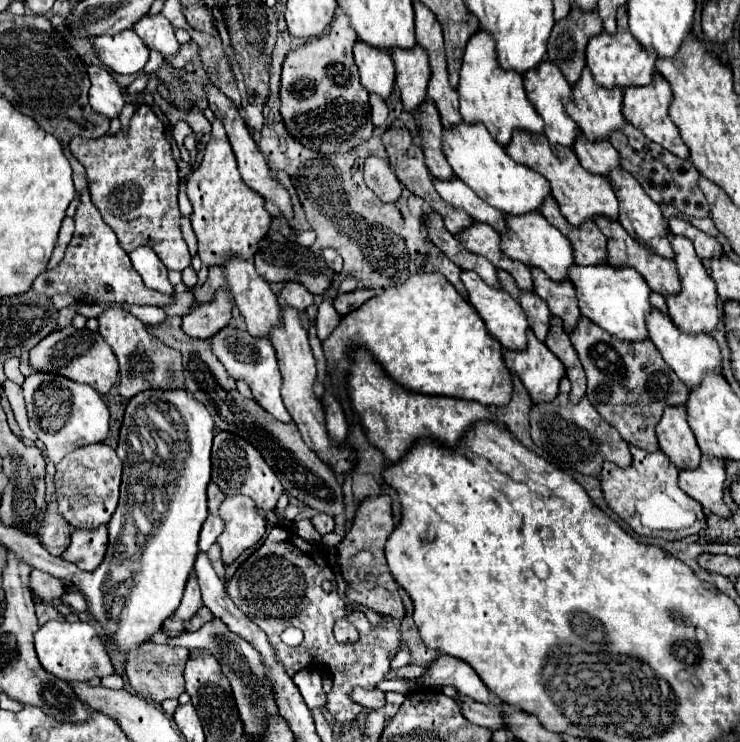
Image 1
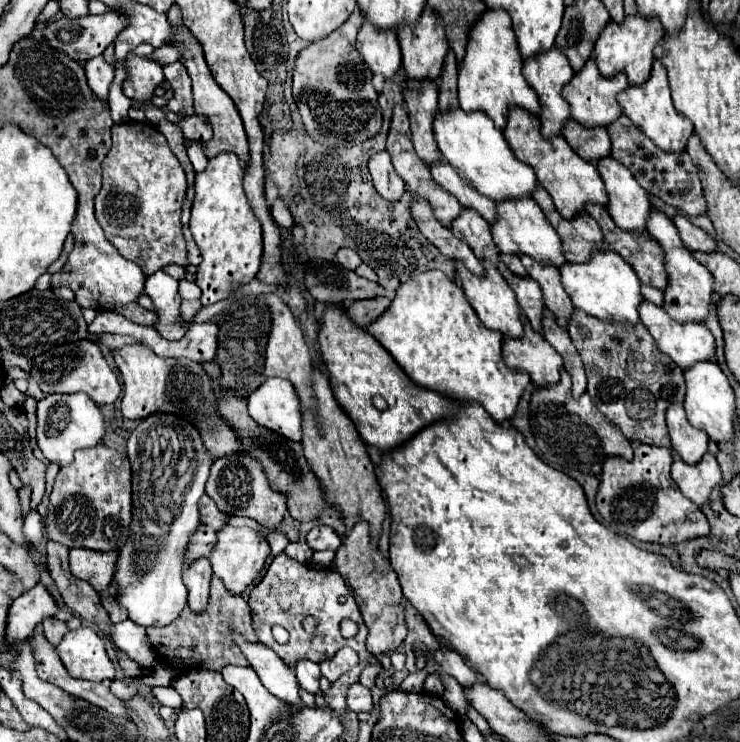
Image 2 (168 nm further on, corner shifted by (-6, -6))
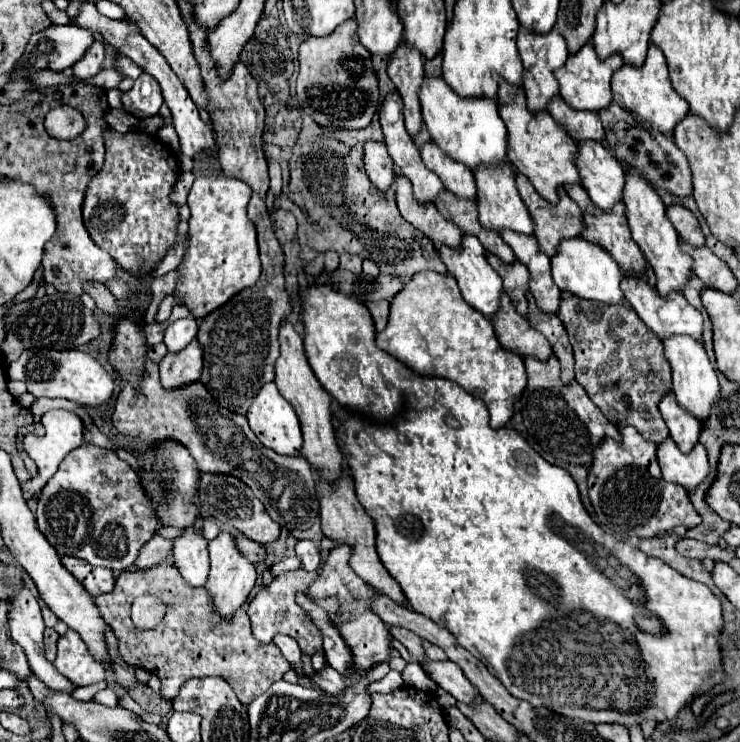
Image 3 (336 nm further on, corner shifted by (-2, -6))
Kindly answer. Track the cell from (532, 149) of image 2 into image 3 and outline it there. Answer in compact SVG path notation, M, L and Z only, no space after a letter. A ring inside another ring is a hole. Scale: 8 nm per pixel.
M497 82L497 102L499 114L507 126L507 160L513 164L517 172L529 178L533 188L549 202L557 202L557 188L565 184L579 184L579 172L575 168L575 152L577 146L561 126L551 118L549 112L533 114L527 110L525 92L521 86L509 86L507 82Z

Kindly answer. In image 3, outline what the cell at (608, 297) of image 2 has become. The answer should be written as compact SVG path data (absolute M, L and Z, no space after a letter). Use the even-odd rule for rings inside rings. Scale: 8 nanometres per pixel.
M581 236L563 240L557 248L557 254L551 258L551 272L553 280L561 290L567 290L579 298L605 302L605 304L623 304L625 296L619 288L621 284L621 268L605 250L597 248L595 242L585 242Z

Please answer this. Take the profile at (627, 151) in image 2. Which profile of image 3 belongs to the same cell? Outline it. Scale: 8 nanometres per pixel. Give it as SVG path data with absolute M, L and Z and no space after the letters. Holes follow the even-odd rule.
M611 102L605 110L599 110L603 128L605 128L605 138L609 142L609 150L613 156L627 168L639 168L643 176L657 188L669 190L673 196L691 196L691 170L687 164L685 154L673 144L673 138L667 134L653 134L651 130L645 130L643 124L639 124L629 110L617 106Z

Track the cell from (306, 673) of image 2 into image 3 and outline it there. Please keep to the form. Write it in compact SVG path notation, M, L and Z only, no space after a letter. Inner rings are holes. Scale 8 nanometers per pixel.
M277 634L273 638L273 642L279 646L279 650L283 652L283 656L291 662L291 664L297 664L299 666L299 676L303 678L303 668L301 668L301 648L297 646L297 642L285 634Z

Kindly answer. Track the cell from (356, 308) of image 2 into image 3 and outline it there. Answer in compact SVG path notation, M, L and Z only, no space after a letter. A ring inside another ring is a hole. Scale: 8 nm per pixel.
M379 300L379 302L367 302L367 308L375 320L375 328L377 332L385 330L387 326L387 318L389 318L389 302L387 300Z

